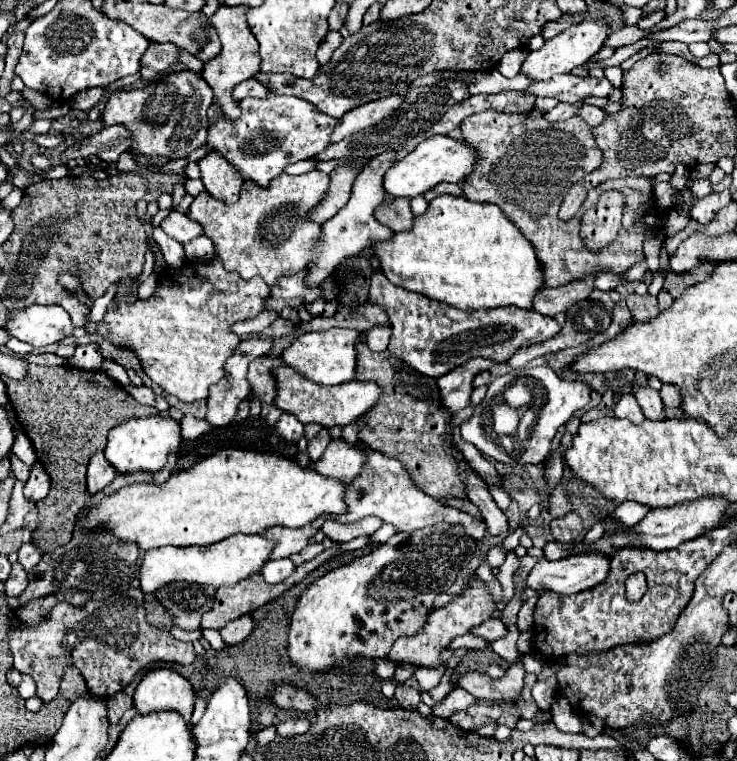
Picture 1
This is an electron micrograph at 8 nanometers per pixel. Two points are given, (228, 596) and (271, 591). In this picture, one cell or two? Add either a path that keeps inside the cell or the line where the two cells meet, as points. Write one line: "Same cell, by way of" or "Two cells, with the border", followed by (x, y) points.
Same cell, by way of (249, 596)

